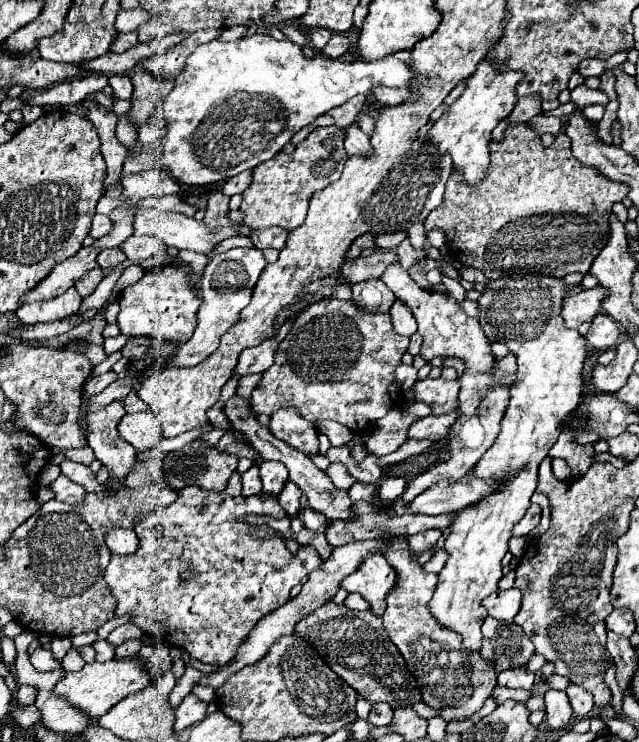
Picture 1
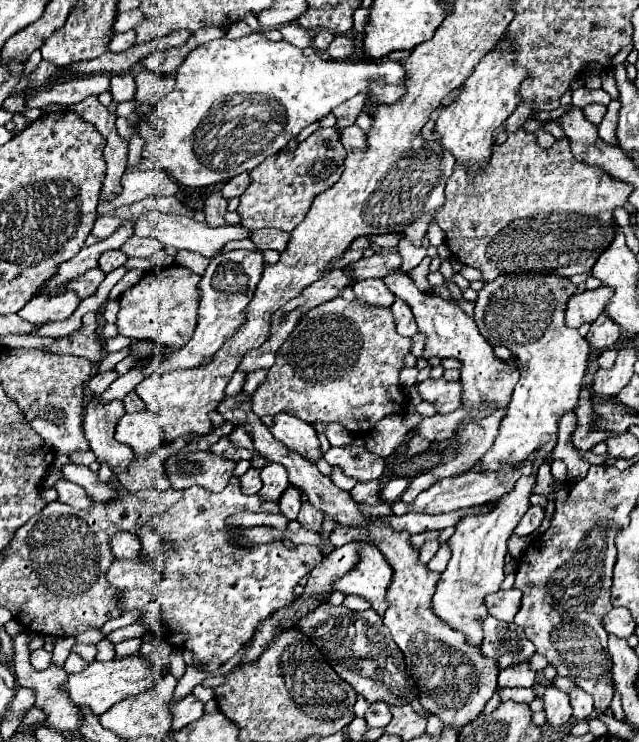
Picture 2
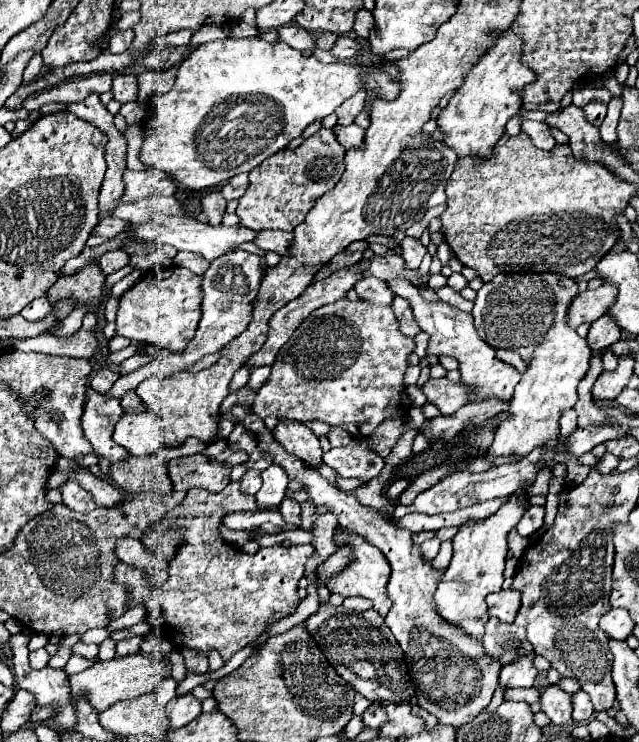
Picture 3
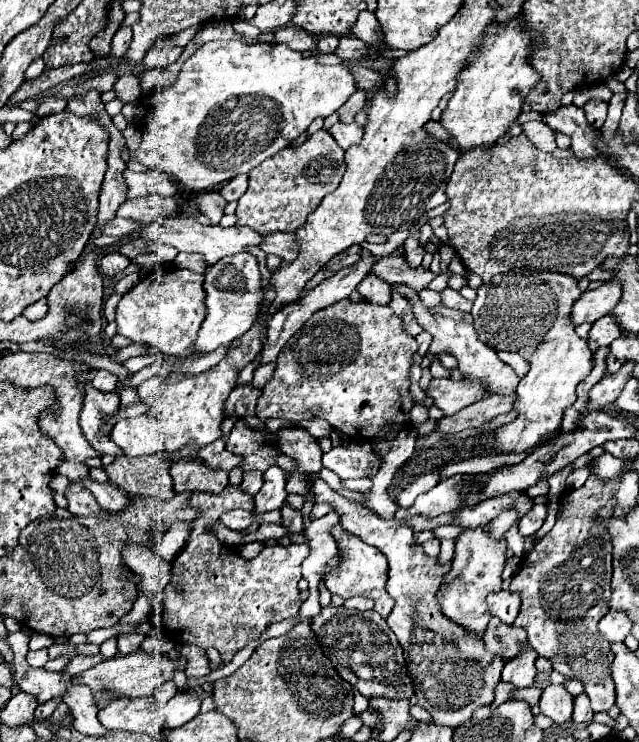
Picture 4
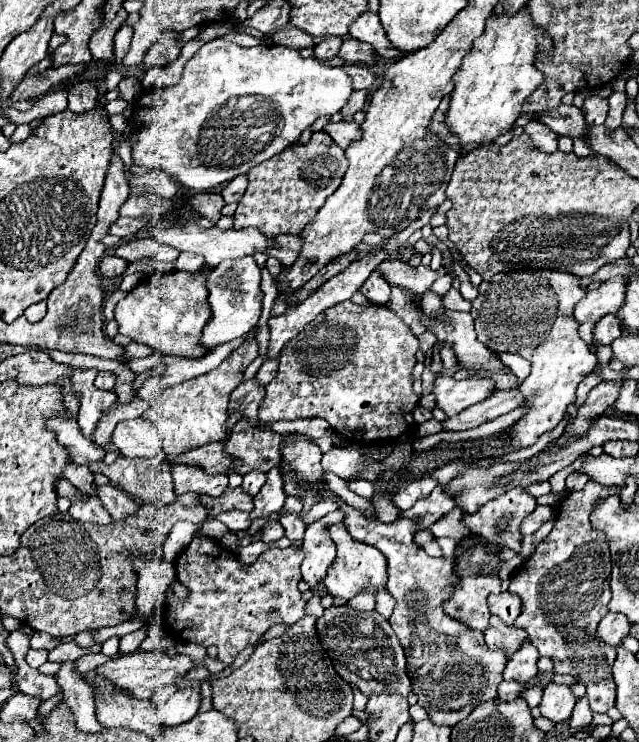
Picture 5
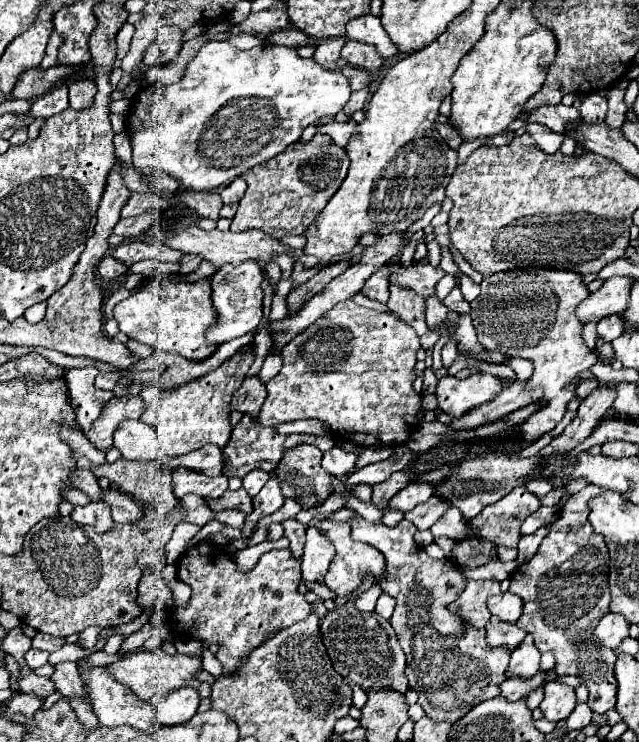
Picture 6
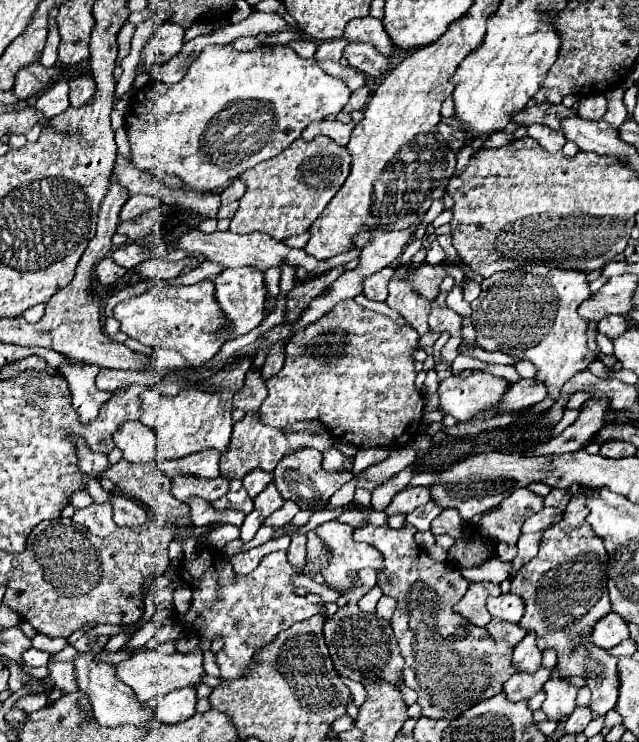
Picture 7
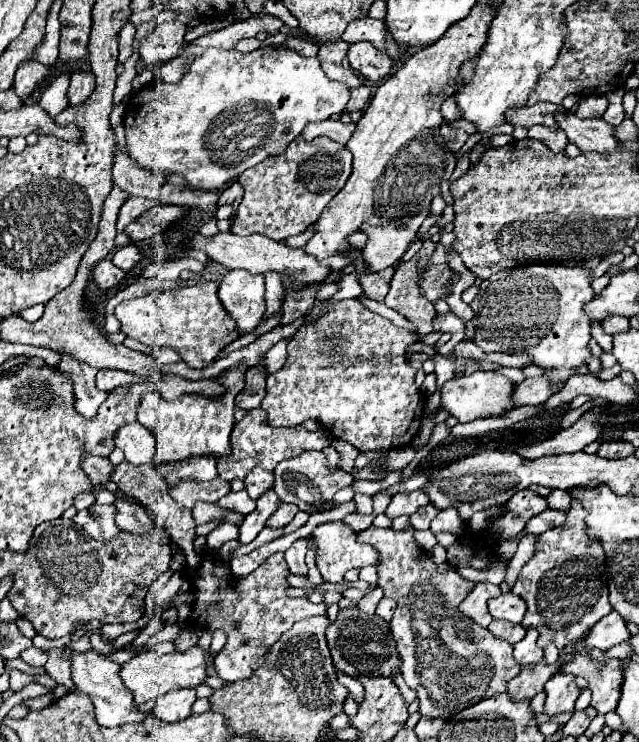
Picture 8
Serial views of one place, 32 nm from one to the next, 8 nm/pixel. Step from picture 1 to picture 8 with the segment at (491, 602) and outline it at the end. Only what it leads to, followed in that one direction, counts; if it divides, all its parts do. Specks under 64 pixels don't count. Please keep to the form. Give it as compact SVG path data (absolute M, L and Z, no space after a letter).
M506 592L506 594L498 596L498 598L492 598L488 602L488 608L490 608L490 614L494 618L508 620L512 624L520 624L524 614L526 614L526 610L528 610L526 602L520 596L512 594L512 592Z

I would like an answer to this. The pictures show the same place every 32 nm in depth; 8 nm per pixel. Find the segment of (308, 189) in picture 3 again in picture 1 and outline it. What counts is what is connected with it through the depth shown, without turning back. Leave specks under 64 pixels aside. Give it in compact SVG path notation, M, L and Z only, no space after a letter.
M328 126L316 128L292 154L278 152L272 160L256 166L252 170L252 184L242 194L240 212L244 212L244 224L252 230L262 226L280 226L288 232L294 230L304 222L312 194L340 178L346 158L344 128Z

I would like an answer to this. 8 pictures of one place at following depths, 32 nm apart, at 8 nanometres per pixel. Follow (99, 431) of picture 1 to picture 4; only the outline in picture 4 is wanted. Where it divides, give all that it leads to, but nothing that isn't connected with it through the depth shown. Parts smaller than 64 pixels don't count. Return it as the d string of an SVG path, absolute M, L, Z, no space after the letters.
M88 370L82 374L76 374L76 380L84 384L84 400L82 400L82 410L80 410L80 428L86 436L86 440L102 454L112 454L112 456L122 456L122 450L108 438L100 440L98 430L102 426L104 416L110 416L120 408L120 398L116 392L100 392L92 388L92 378L96 376L96 370Z

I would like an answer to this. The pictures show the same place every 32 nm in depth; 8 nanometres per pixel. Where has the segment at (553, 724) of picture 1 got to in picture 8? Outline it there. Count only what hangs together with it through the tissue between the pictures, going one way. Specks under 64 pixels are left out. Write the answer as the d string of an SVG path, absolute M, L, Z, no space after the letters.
M556 672L544 686L546 692L546 714L554 716L560 712L574 712L574 702L582 692L572 674Z

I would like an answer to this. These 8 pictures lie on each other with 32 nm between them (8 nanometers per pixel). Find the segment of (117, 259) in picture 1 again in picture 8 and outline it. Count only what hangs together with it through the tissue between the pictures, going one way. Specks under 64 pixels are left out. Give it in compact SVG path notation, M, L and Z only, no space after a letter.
M110 258L102 260L102 262L94 268L94 282L96 282L96 288L102 290L102 292L114 288L124 276L126 276L126 272L120 270L120 268L116 268L116 266L110 262Z

